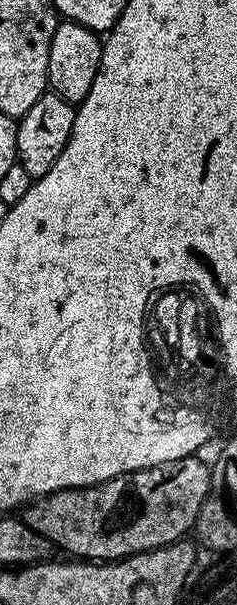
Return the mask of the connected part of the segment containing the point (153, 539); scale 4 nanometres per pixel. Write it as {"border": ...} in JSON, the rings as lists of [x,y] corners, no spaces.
{"border":[[[186,455],[177,461],[165,461],[161,465],[118,475],[104,483],[95,483],[92,487],[54,491],[26,504],[21,518],[56,548],[64,547],[71,554],[68,556],[83,561],[118,561],[128,555],[139,555],[143,551],[165,547],[168,543],[180,542],[186,536],[183,534],[194,528],[195,518],[199,516],[210,484],[210,466],[206,462],[203,464],[195,455]]]}

